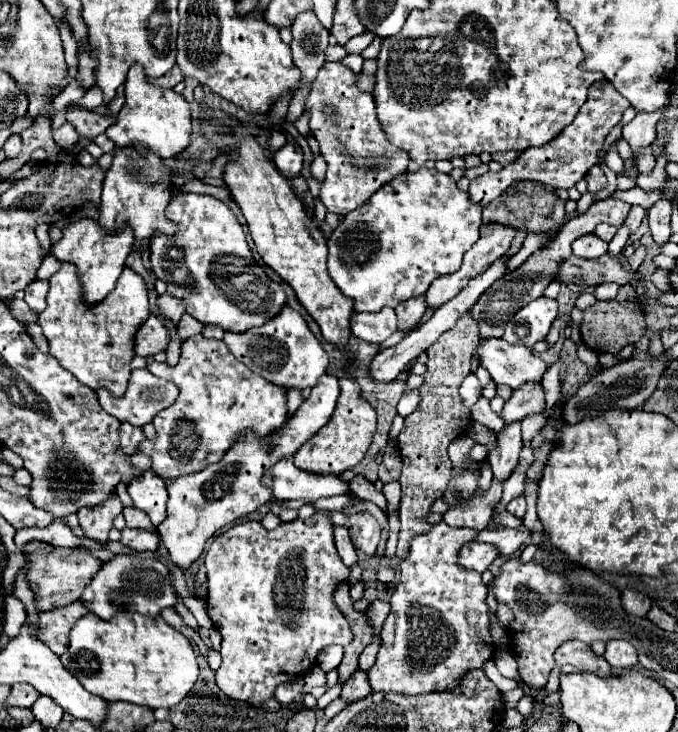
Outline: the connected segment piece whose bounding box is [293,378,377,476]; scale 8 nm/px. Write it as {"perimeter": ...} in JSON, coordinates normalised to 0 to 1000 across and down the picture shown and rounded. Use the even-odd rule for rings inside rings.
{"perimeter":[[[503,516],[500,519],[503,527],[503,541],[497,549],[497,557],[488,568],[488,574],[471,587],[471,593],[465,593],[459,601],[453,601],[453,607],[447,607],[447,612],[441,612],[441,617],[432,623],[435,637],[450,642],[450,645],[465,645],[465,648],[491,648],[500,650],[509,642],[518,642],[521,637],[527,637],[544,607],[547,598],[553,593],[553,560],[547,555],[541,555],[538,544],[532,541],[532,530],[524,519],[515,516]]]}

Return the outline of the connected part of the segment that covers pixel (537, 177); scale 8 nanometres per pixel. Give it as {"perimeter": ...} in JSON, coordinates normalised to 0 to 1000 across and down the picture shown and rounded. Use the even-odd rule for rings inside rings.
{"perimeter":[[[895,109],[878,112],[869,120],[866,139],[857,145],[854,158],[848,158],[848,167],[839,175],[833,175],[819,191],[813,191],[813,197],[768,208],[768,213],[757,224],[742,227],[742,232],[718,235],[715,240],[701,243],[698,251],[689,260],[692,273],[698,279],[715,284],[718,279],[724,279],[733,268],[739,268],[763,246],[801,249],[801,251],[810,251],[819,260],[845,257],[854,246],[863,243],[863,238],[869,235],[872,227],[883,224],[883,208],[889,202],[889,194],[892,194],[895,183],[916,167],[916,158],[925,148],[928,148],[925,137],[919,137],[919,131],[913,131],[913,126],[907,126],[901,112],[895,112]]]}

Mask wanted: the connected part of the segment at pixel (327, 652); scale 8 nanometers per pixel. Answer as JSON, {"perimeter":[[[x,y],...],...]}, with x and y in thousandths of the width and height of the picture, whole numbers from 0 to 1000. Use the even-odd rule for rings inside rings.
{"perimeter":[[[497,883],[494,885],[479,885],[476,891],[471,891],[468,904],[471,904],[471,910],[473,910],[476,918],[485,918],[485,915],[491,915],[491,913],[500,910],[503,896],[506,896],[506,885],[497,885]]]}

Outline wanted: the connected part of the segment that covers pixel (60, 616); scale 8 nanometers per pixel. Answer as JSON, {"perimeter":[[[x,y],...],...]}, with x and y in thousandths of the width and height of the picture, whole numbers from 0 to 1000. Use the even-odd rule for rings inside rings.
{"perimeter":[[[105,822],[90,831],[78,831],[72,836],[58,839],[58,866],[55,872],[66,877],[84,896],[93,896],[99,891],[99,872],[108,852],[122,844],[128,833],[119,831],[117,822]]]}

